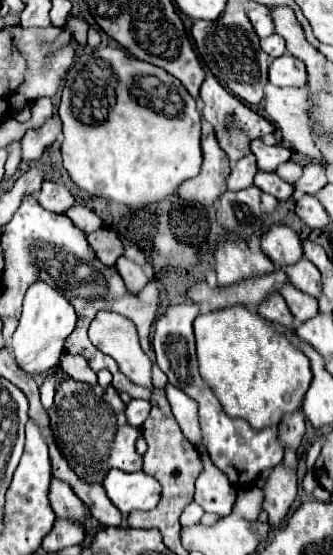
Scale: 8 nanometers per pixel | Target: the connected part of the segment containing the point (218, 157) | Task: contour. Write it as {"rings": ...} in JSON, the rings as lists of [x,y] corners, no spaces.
{"rings":[[[203,122],[201,150],[203,150],[201,172],[179,186],[179,196],[183,200],[191,200],[199,204],[215,204],[217,198],[225,192],[225,180],[231,168],[227,154],[223,154],[223,150],[219,148],[215,130],[205,122]]]}

